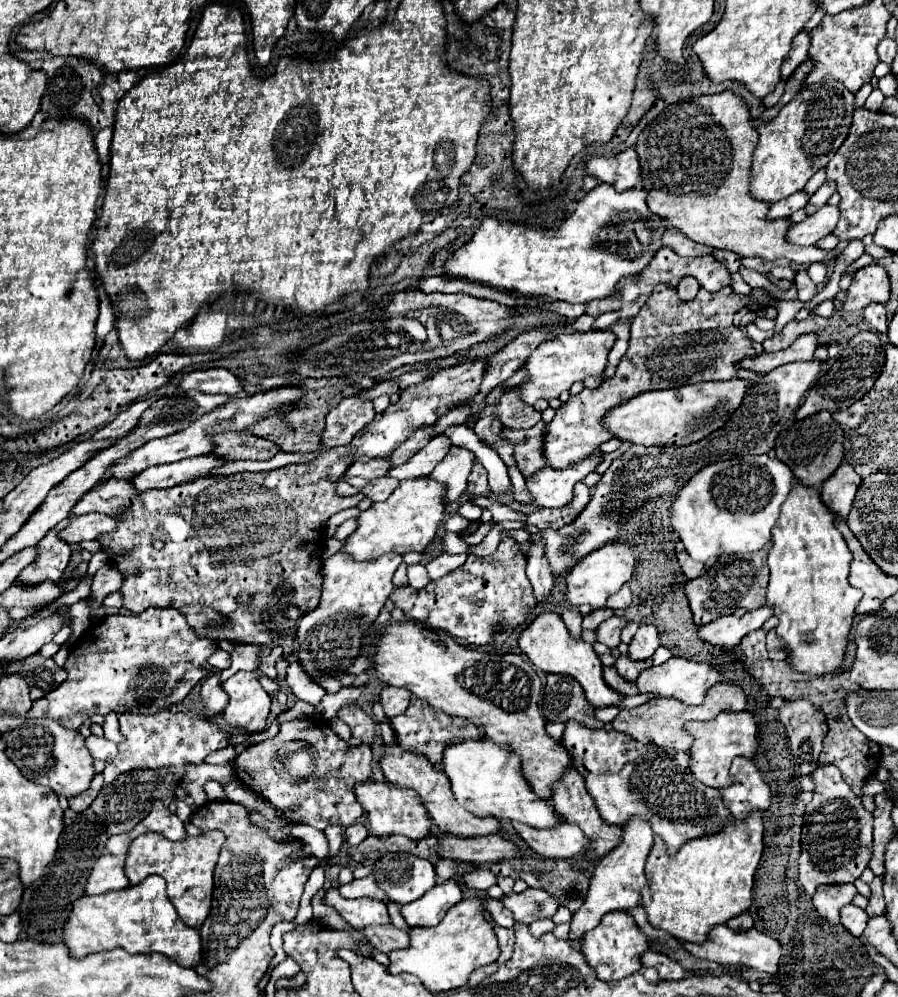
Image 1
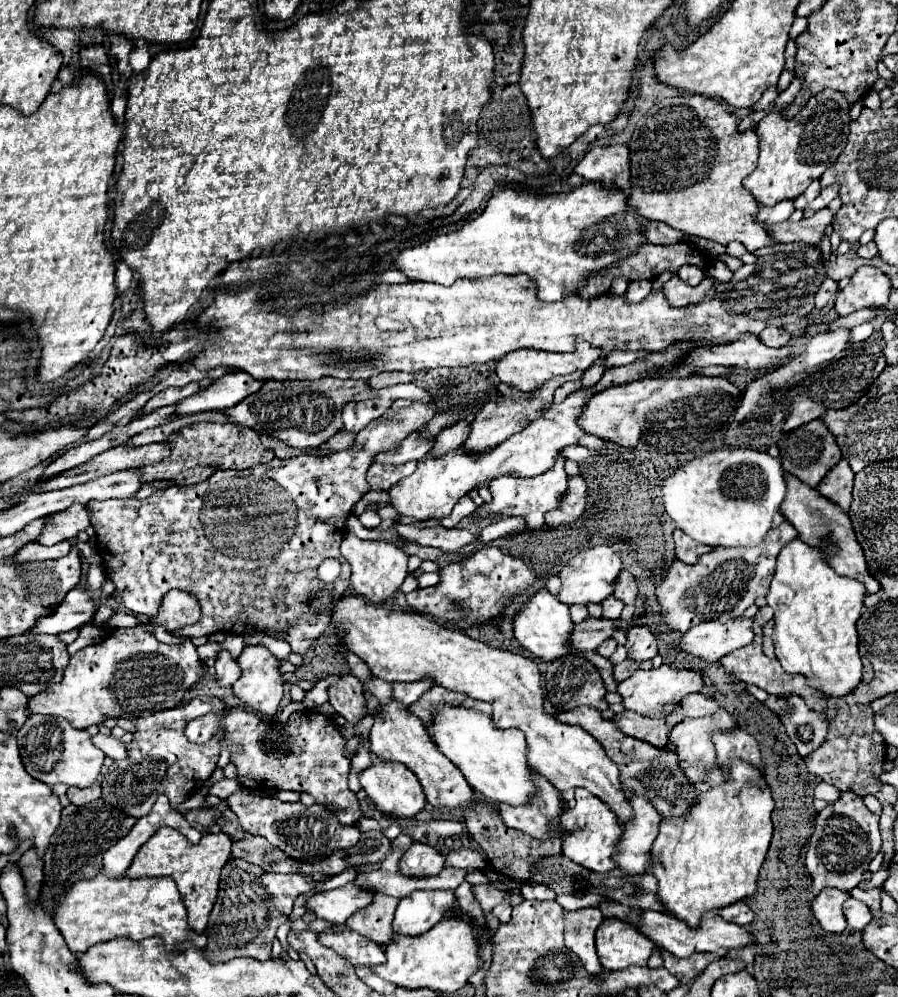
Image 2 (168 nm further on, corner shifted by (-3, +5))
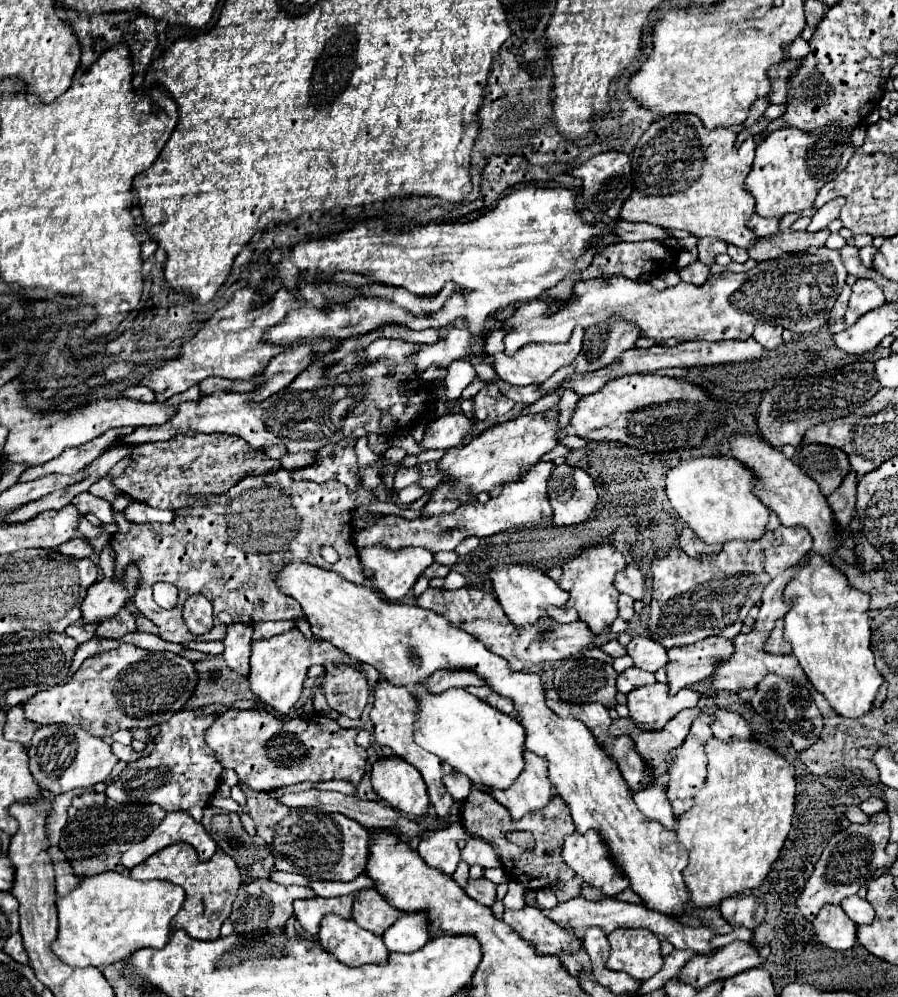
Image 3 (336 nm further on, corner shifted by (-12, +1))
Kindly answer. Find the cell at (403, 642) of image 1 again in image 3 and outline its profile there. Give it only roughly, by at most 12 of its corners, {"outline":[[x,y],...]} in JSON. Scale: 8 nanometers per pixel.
{"outline":[[290,562],[322,640],[390,684],[470,670],[514,702],[580,834],[600,832],[646,908],[680,914],[688,852],[620,768],[446,618]]}

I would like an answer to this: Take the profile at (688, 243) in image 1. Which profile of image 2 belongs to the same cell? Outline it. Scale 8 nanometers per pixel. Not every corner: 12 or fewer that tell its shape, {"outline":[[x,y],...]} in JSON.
{"outline":[[649,222],[643,234],[651,244],[677,244],[683,234],[663,222]]}

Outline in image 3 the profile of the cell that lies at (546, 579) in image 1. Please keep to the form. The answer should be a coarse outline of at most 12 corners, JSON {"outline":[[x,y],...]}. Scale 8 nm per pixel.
{"outline":[[538,462],[504,484],[488,504],[404,520],[378,516],[360,530],[360,548],[454,550],[552,522],[548,476]]}

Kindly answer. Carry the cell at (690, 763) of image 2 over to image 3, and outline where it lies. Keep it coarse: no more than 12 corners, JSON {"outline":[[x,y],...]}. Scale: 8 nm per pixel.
{"outline":[[698,716],[672,750],[668,796],[692,798],[706,780],[712,716]]}

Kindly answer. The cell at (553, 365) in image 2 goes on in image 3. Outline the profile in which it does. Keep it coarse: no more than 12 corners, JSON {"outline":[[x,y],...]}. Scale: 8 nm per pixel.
{"outline":[[494,330],[484,351],[494,356],[500,380],[540,384],[582,350],[584,332],[568,344],[530,344],[504,356],[504,330]]}

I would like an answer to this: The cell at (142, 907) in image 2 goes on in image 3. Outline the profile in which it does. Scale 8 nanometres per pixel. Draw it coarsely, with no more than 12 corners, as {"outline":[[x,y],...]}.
{"outline":[[118,872],[58,898],[54,952],[108,966],[164,948],[184,890]]}

